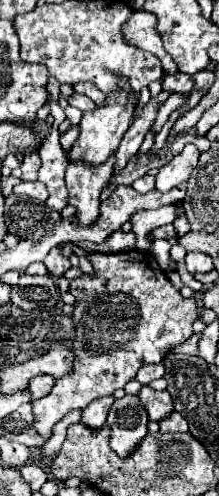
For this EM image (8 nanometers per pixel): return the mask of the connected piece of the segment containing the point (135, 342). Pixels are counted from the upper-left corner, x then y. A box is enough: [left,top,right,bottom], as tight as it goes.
[32,250,198,440]

